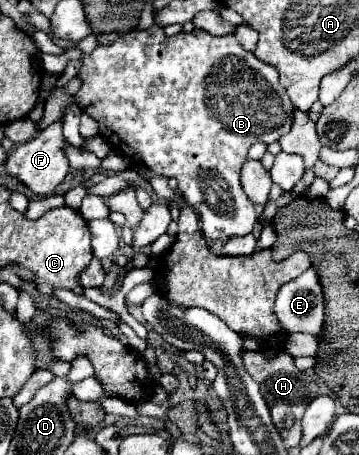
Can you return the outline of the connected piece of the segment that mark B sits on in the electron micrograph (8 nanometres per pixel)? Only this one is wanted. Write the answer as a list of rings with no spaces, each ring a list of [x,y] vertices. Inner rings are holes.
[[[153,24],[151,28],[147,30],[131,30],[123,36],[119,36],[117,40],[109,42],[109,44],[97,44],[97,48],[87,56],[83,54],[81,58],[81,68],[77,72],[77,78],[81,80],[81,88],[79,92],[75,94],[75,100],[77,100],[77,106],[89,114],[91,118],[95,118],[99,122],[99,130],[101,130],[101,136],[103,140],[111,146],[111,150],[115,152],[121,152],[125,154],[131,162],[137,162],[137,164],[145,164],[147,168],[151,168],[153,172],[157,174],[163,174],[163,176],[169,176],[169,178],[175,178],[179,182],[179,190],[183,192],[185,196],[185,202],[189,206],[193,206],[201,218],[201,230],[205,234],[205,238],[209,240],[219,240],[219,238],[235,238],[235,236],[245,236],[245,234],[251,234],[253,232],[253,226],[257,224],[257,218],[255,218],[255,206],[253,202],[245,196],[241,184],[239,184],[239,170],[241,170],[241,164],[247,160],[247,150],[255,144],[255,142],[263,142],[263,144],[271,144],[271,142],[277,142],[285,132],[291,130],[293,126],[293,114],[295,114],[295,106],[293,102],[289,100],[289,96],[285,94],[285,88],[283,84],[279,82],[279,72],[261,62],[255,54],[247,52],[235,36],[223,36],[223,38],[215,38],[215,36],[209,36],[205,30],[193,30],[193,32],[179,32],[175,36],[165,36],[163,28]]]

